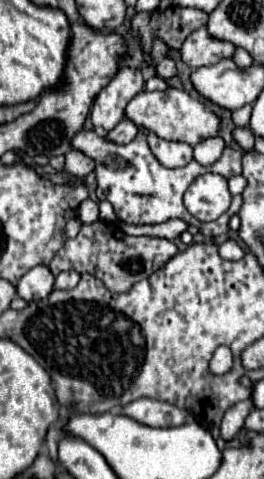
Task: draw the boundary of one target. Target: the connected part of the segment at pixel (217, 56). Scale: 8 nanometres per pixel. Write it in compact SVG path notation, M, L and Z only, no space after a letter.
M207 26L189 34L189 38L181 46L181 58L191 68L211 66L223 58L233 56L235 46L225 40L217 40L207 32Z

